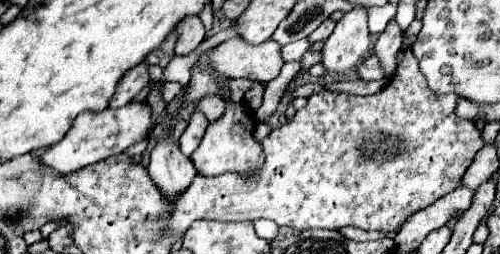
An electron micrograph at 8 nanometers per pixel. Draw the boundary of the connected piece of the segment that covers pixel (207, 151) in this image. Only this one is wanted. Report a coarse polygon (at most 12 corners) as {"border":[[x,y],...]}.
{"border":[[227,101],[191,161],[205,177],[263,163],[253,113]]}

